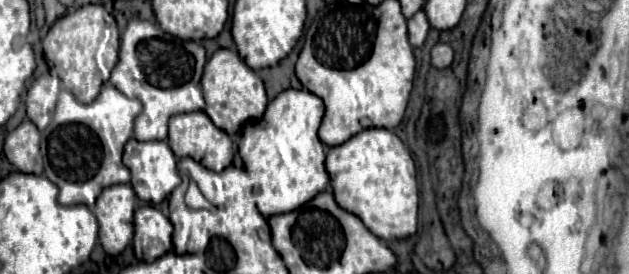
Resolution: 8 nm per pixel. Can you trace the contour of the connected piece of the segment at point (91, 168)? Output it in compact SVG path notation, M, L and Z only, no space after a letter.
M106 83L98 99L84 105L66 89L60 91L56 113L46 127L46 167L44 175L58 185L58 201L62 205L92 207L102 189L130 181L130 171L122 165L122 151L132 137L134 119L140 115L142 103L122 95L112 83Z

